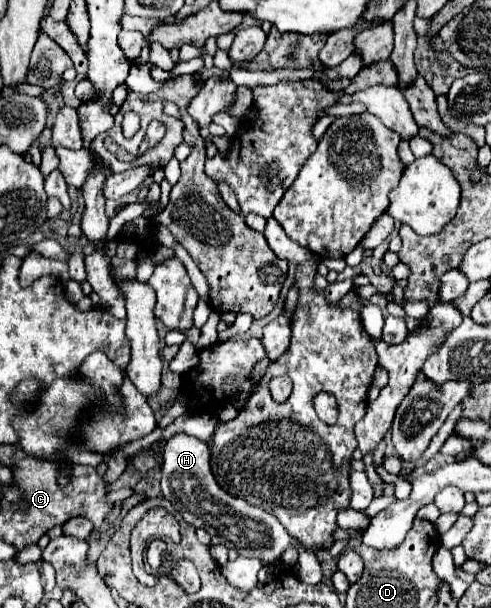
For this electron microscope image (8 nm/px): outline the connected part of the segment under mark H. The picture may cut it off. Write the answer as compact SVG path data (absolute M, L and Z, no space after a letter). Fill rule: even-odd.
M175 434L165 442L165 460L161 468L161 492L173 504L173 508L183 516L185 522L193 524L195 528L205 528L217 542L239 552L239 556L259 558L267 566L271 566L277 558L281 558L283 550L293 546L301 550L301 544L287 534L287 530L279 524L279 520L265 510L251 506L249 502L229 496L215 480L211 472L211 452L209 446L195 436L189 434Z

